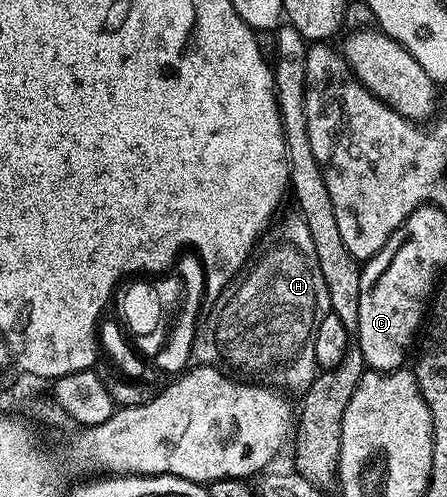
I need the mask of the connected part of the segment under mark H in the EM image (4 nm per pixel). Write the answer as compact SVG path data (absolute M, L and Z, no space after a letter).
M291 213L286 215L280 223L277 221L271 227L270 233L259 243L258 249L251 255L250 261L245 265L239 277L233 280L220 293L219 298L211 303L212 307L209 308L208 315L201 320L200 327L197 328L196 335L192 338L193 359L191 361L197 366L213 366L215 370L222 370L229 375L239 376L241 379L251 380L257 384L279 388L284 392L293 390L296 396L300 396L310 388L310 384L315 380L318 373L316 357L314 356L314 336L318 332L318 324L322 324L322 320L326 320L332 305L330 304L330 292L326 292L326 280L322 280L322 268L318 268L318 252L314 252L314 240L310 240L310 228L306 228L306 220L301 218L299 213Z

